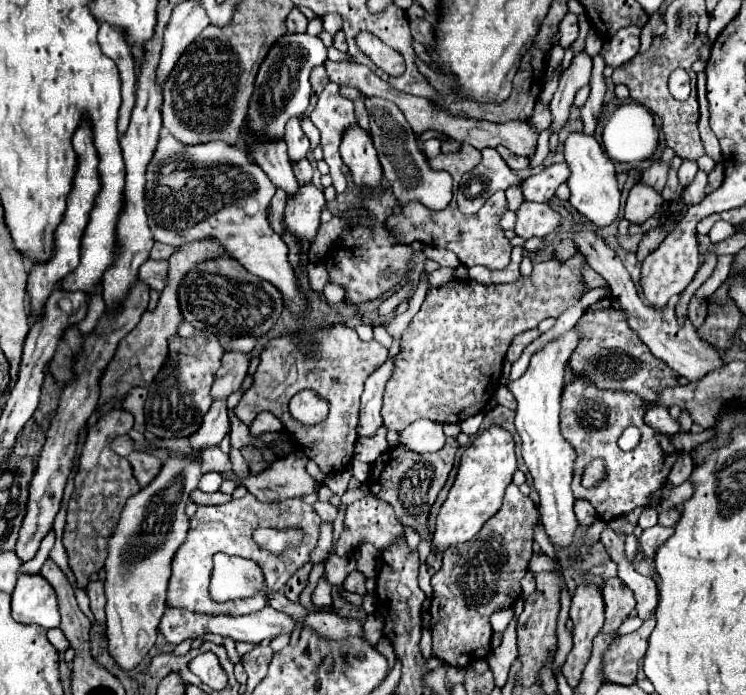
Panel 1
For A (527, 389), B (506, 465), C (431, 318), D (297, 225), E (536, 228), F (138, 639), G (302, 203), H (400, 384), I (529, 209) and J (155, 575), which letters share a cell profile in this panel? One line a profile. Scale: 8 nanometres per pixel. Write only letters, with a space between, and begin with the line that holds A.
A
B
C H
D G
E I
F J

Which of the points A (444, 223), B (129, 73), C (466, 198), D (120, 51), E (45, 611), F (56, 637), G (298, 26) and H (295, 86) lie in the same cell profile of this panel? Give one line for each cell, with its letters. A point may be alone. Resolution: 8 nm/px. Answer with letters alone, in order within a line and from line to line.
A
B D
C
E
F
G
H

